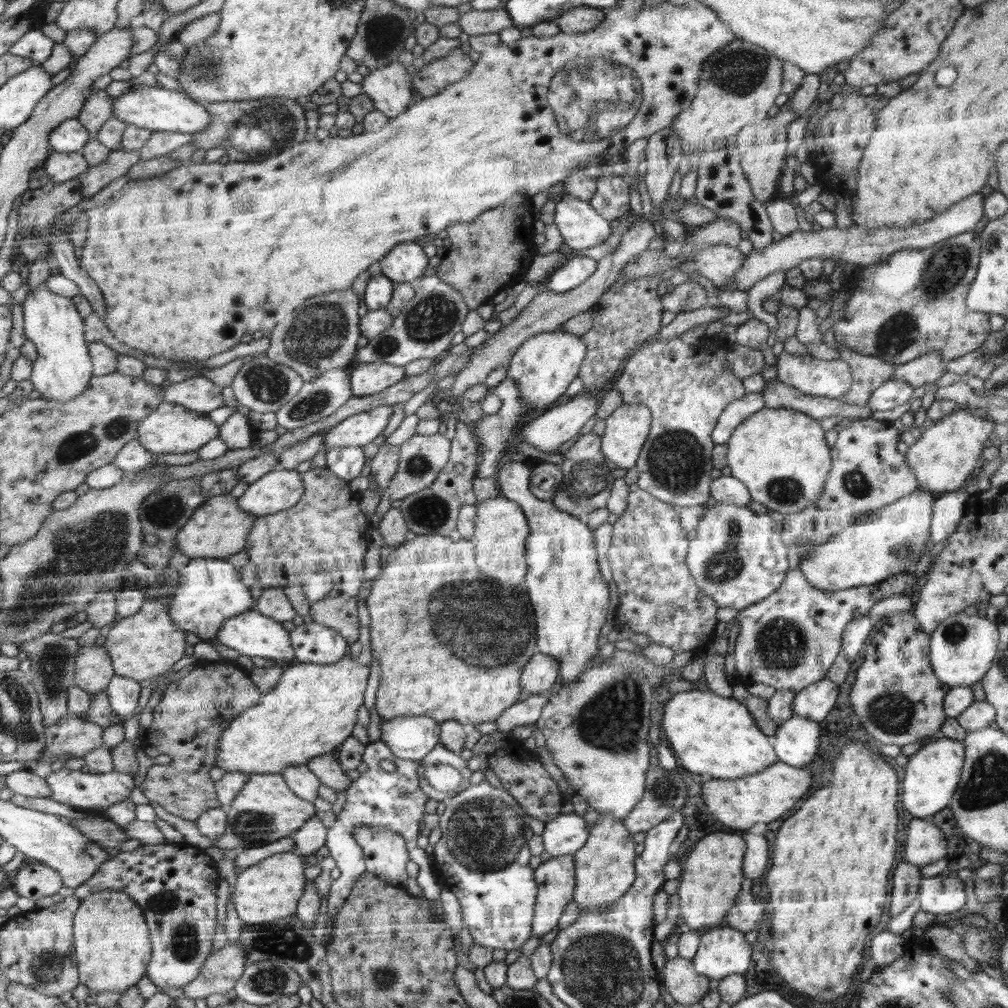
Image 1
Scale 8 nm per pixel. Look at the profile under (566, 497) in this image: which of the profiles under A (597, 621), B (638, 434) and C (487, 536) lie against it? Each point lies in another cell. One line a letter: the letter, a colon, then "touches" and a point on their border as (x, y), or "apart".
A: touches (559, 508)
B: touches (608, 457)
C: apart

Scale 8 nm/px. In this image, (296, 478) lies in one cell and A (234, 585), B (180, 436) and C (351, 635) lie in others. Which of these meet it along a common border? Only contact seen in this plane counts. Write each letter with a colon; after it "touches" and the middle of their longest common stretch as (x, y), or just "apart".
A: apart
B: apart
C: touches (293, 505)

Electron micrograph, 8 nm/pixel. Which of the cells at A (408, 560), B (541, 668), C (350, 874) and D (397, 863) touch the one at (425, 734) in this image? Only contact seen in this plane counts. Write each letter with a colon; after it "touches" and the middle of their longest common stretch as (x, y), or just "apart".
A: touches (414, 715)
B: apart
C: touches (404, 759)
D: apart

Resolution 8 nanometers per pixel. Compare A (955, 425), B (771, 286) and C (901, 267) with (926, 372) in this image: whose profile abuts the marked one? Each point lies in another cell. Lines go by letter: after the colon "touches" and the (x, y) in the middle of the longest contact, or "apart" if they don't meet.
A: apart
B: apart
C: touches (923, 353)

